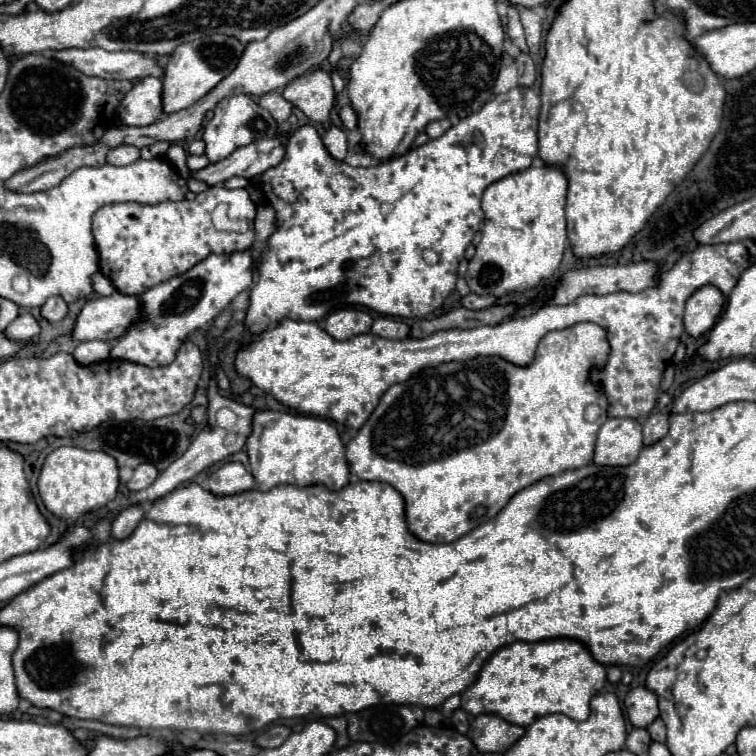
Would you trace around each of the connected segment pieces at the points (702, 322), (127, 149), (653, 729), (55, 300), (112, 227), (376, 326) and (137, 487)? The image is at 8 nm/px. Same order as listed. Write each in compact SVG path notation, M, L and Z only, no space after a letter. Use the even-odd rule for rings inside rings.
M705 285L705 287L697 289L687 299L687 307L685 307L685 331L691 337L705 335L715 325L715 321L719 319L723 303L725 303L723 293L717 287Z
M119 145L107 153L109 165L129 165L139 159L139 149L133 145Z
M659 717L647 727L647 731L649 731L649 735L651 735L653 741L657 741L657 743L665 743L665 723L663 723Z
M51 297L41 307L41 317L47 321L61 321L67 313L67 303L61 297Z
M213 185L207 191L199 193L193 201L163 201L157 205L141 205L141 203L109 203L95 211L93 215L93 237L95 237L95 249L99 253L99 271L115 285L115 289L123 295L141 295L143 291L169 281L171 277L183 275L193 265L203 261L209 253L223 255L223 253L235 253L245 251L251 247L255 231L251 229L255 219L255 205L249 199L245 189L225 189L223 185ZM227 203L231 211L231 219L245 219L249 223L249 231L245 233L223 233L217 231L211 223L211 211L219 205Z
M379 317L375 319L371 333L385 337L385 339L407 339L409 337L411 327L405 321L393 319L393 317Z
M143 463L135 469L135 475L133 479L127 483L127 489L129 491L141 491L141 489L147 489L155 479L157 479L159 471L157 467L151 467L149 463Z

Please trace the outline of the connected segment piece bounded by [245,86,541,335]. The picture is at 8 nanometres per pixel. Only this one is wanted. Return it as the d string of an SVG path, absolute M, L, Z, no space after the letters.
M517 86L511 89L509 93L499 93L493 101L489 101L487 105L483 105L483 109L479 113L473 113L471 117L465 117L459 121L459 125L451 127L445 135L441 135L439 139L433 139L421 147L411 149L409 153L395 157L387 163L381 163L377 167L349 167L345 161L337 161L329 155L329 151L325 149L325 145L321 143L319 133L315 131L315 127L305 125L299 127L287 145L287 153L285 159L265 171L261 175L261 189L265 199L269 199L269 203L275 209L275 231L271 233L271 237L267 239L267 251L263 253L261 265L257 267L259 273L259 281L251 287L249 293L249 309L245 315L245 329L249 329L253 335L261 335L263 331L269 329L269 325L279 323L281 319L295 319L295 321L319 321L323 317L327 317L333 311L333 301L335 307L339 305L363 305L369 307L381 315L393 315L393 317L405 317L405 319L421 319L429 313L433 313L435 309L439 309L445 301L445 297L455 289L455 281L457 281L457 267L459 261L465 255L467 245L471 243L473 235L481 229L481 221L483 221L483 211L481 211L481 195L483 191L513 173L525 171L527 167L531 167L535 155L537 155L537 119L539 119L539 95L529 89L529 87Z

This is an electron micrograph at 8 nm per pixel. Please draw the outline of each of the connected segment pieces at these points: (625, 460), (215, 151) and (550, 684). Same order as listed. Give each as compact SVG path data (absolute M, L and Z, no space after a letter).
M607 419L595 445L595 465L631 465L643 447L641 423L635 419Z
M249 95L225 97L223 101L217 103L211 121L207 121L207 125L203 129L205 155L211 163L217 163L217 161L223 161L225 157L229 157L237 147L243 147L255 139L273 137L273 135L277 135L277 123L267 109L259 107Z
M549 639L501 647L481 667L479 679L461 693L461 707L471 715L499 715L509 723L529 727L537 717L563 713L575 721L589 717L589 701L607 681L605 665L597 663L583 643Z

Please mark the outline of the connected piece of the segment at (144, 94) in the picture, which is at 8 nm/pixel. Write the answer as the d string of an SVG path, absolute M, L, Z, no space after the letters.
M145 77L125 95L117 113L125 125L151 125L163 115L163 81L157 77Z

